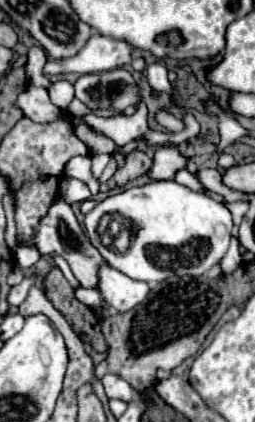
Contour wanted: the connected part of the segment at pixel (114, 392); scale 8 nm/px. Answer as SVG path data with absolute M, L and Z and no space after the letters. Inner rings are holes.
M106 375L102 379L102 385L106 389L108 399L122 399L122 401L132 401L134 399L134 389L130 389L130 385L126 381L122 381L118 375Z

